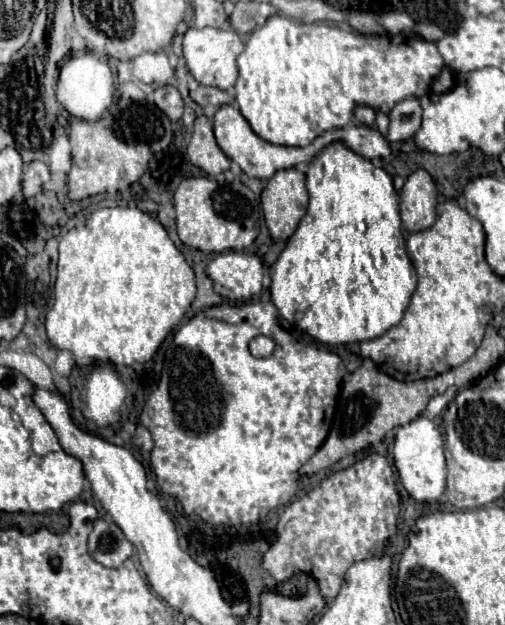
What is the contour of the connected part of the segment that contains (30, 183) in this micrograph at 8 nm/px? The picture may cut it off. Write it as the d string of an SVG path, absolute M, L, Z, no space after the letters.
M32 162L24 168L24 180L22 180L22 194L34 196L40 192L42 184L48 180L48 168L42 162Z

